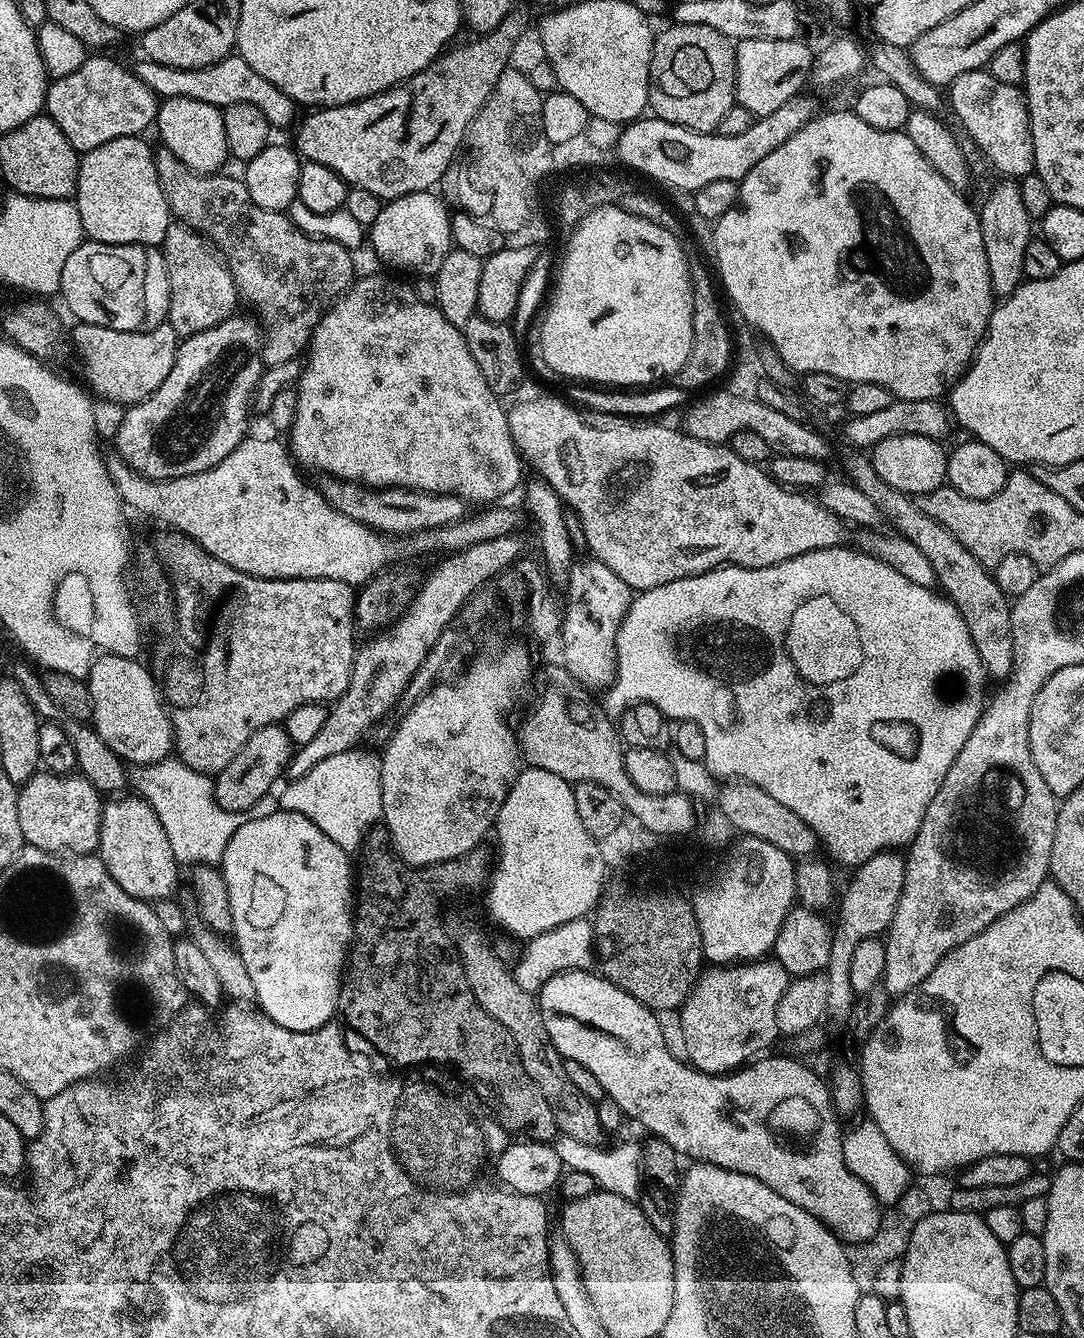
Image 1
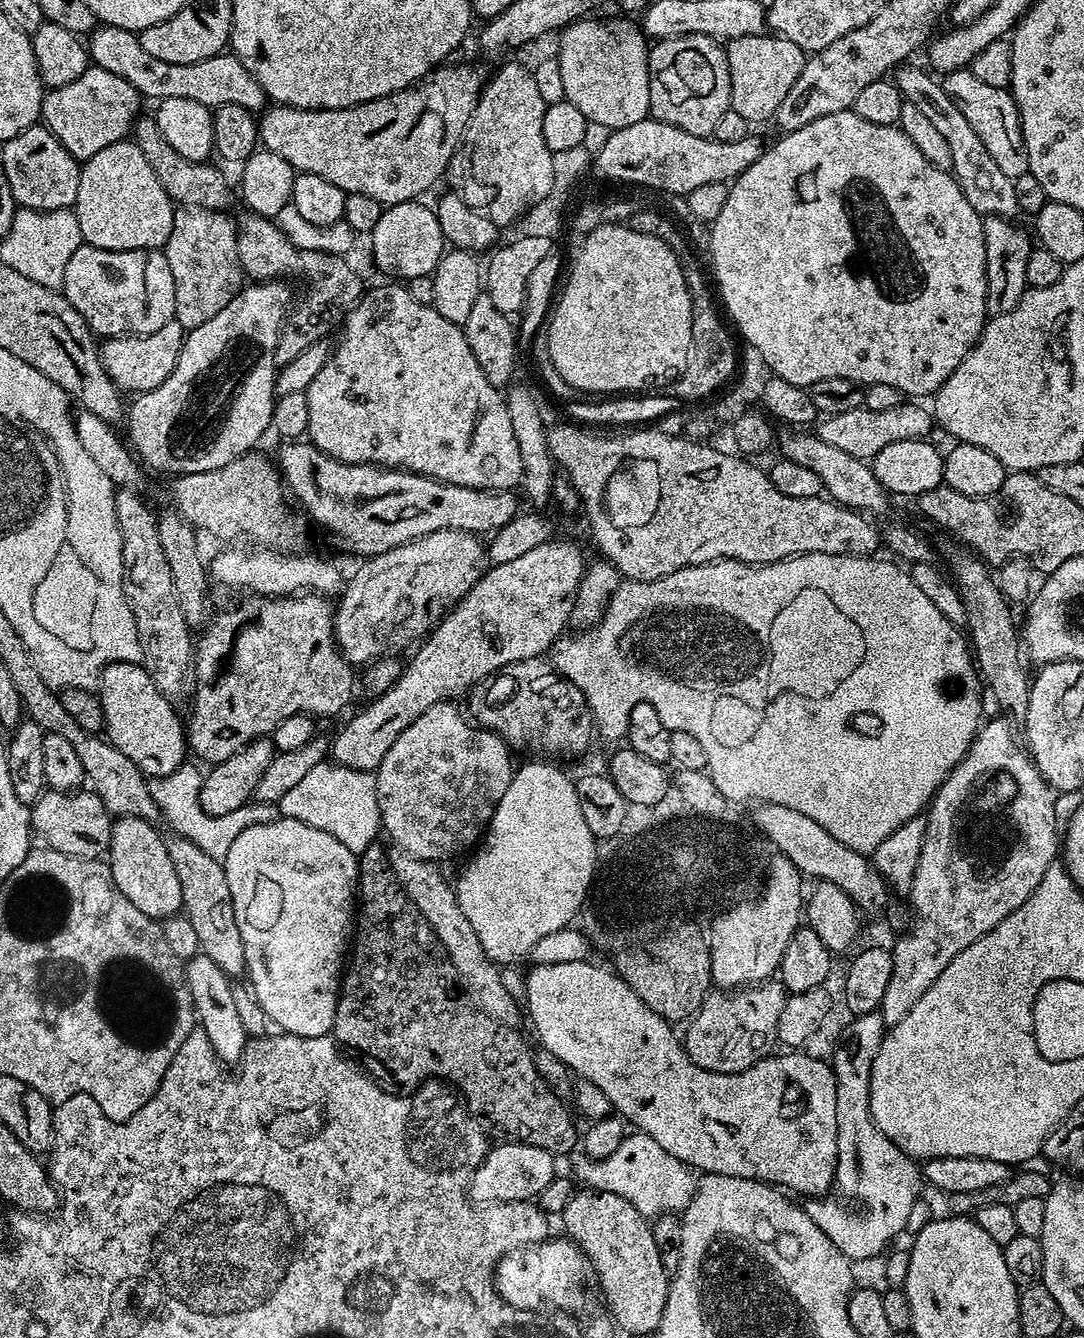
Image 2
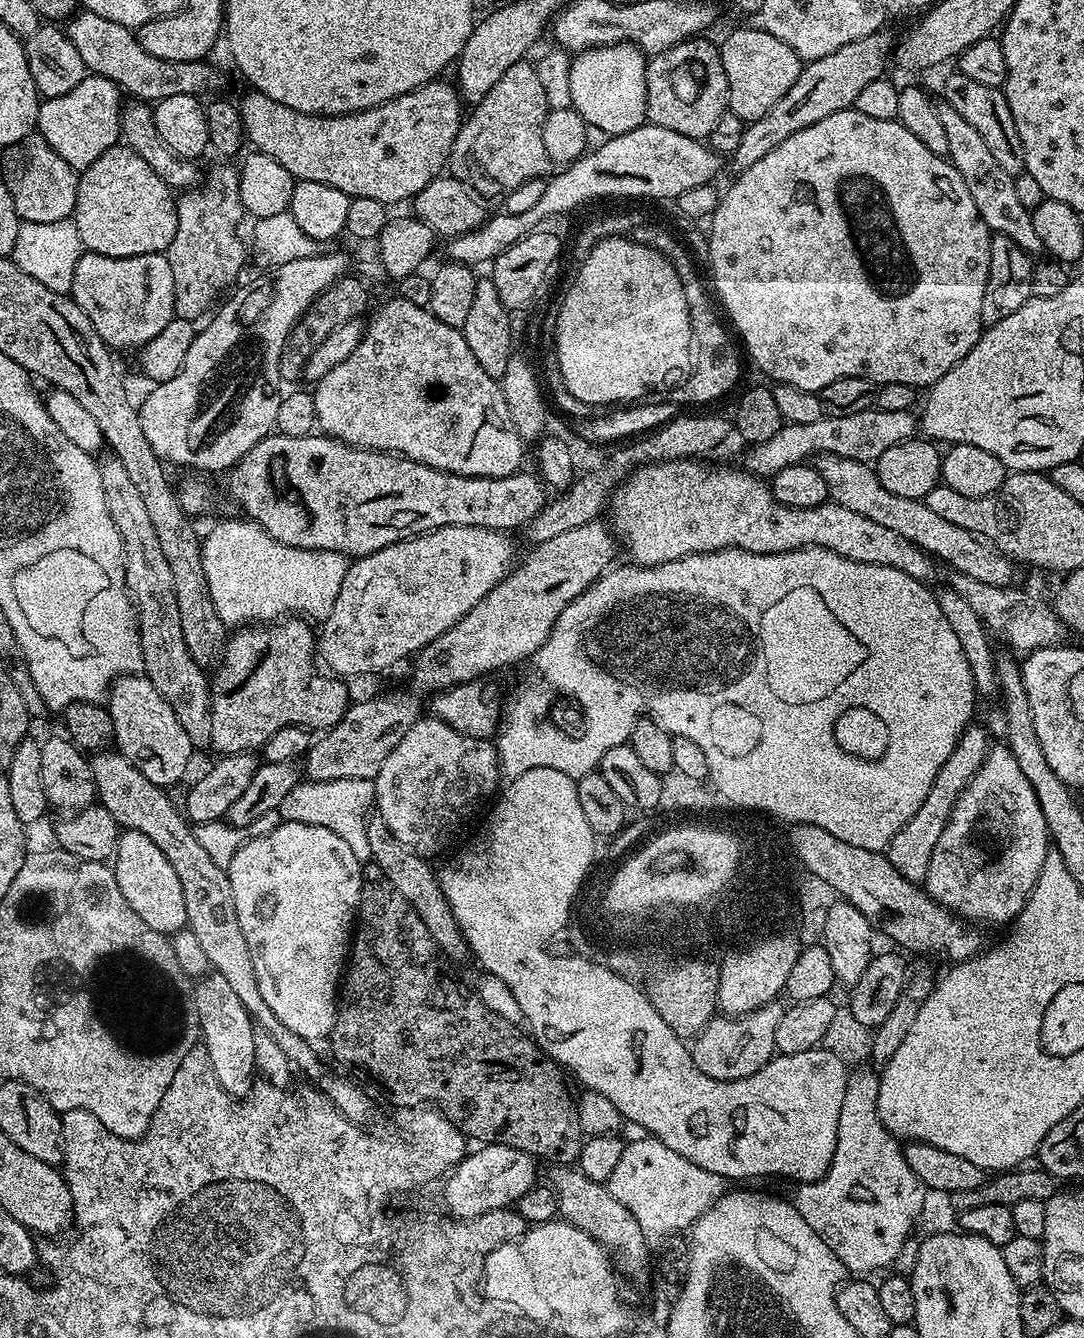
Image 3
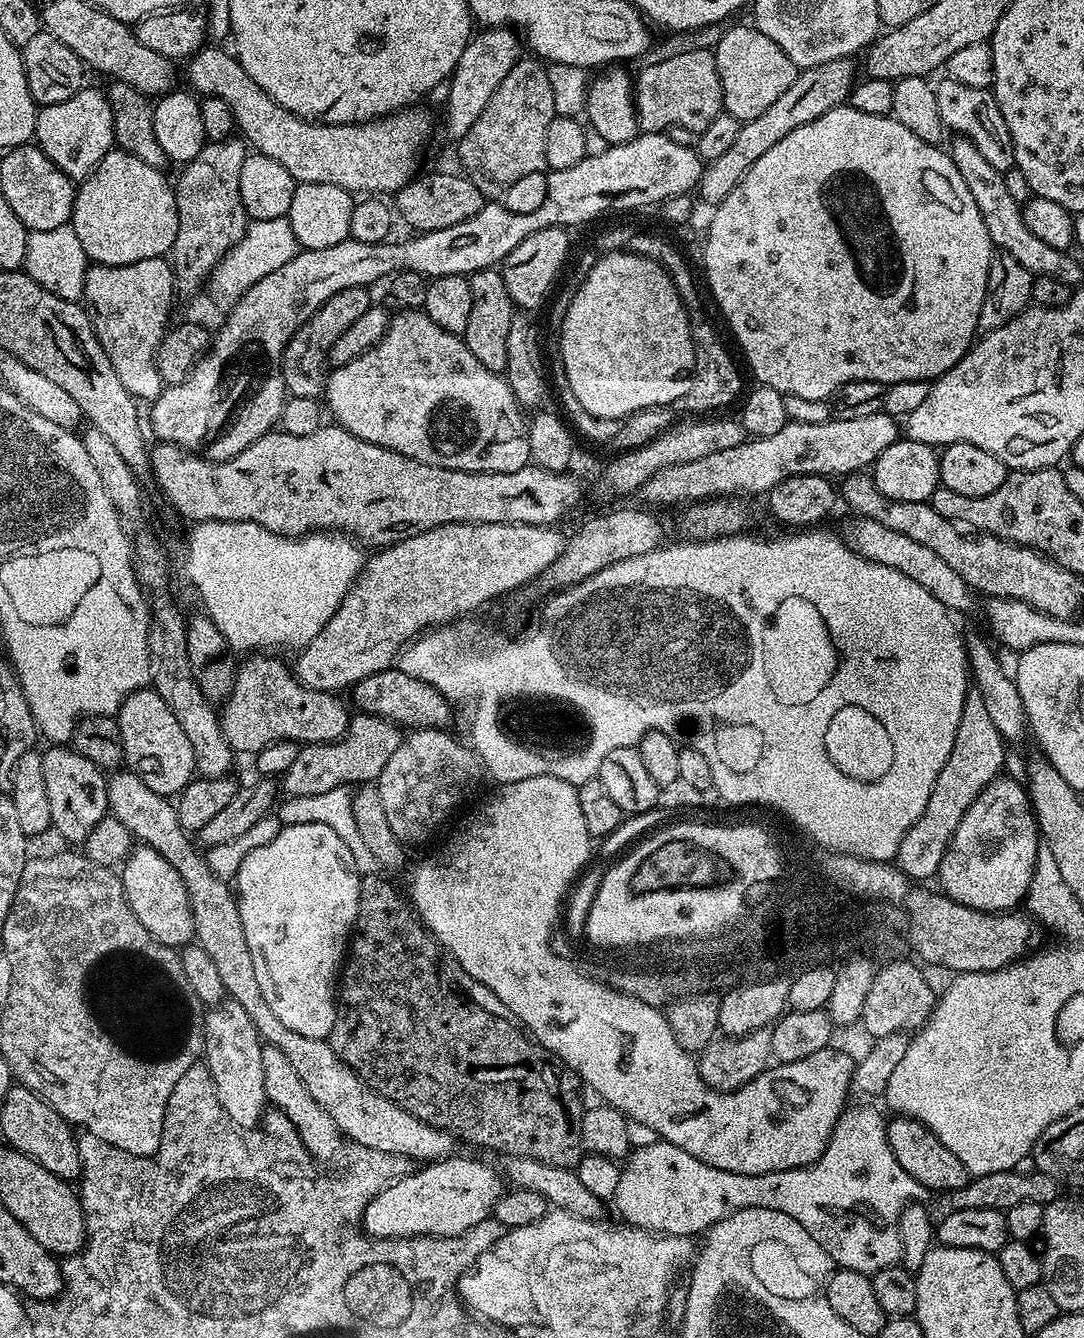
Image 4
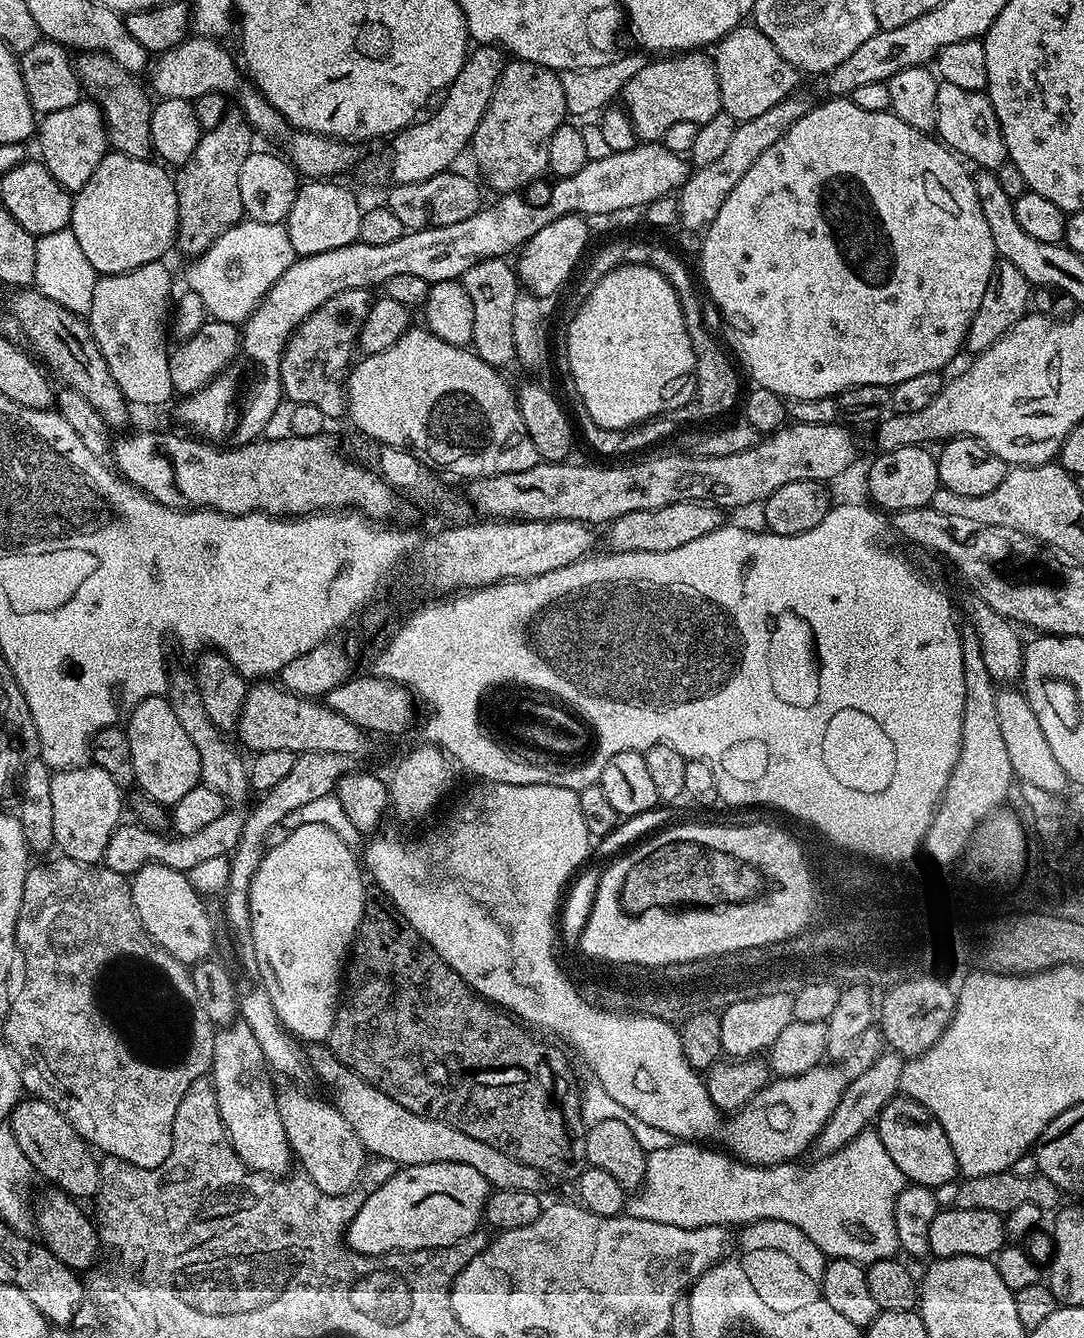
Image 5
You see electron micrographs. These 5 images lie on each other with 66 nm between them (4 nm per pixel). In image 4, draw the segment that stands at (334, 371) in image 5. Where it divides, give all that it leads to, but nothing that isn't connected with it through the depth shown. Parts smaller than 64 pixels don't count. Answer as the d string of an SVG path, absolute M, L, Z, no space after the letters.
M368 288L342 290L334 298L330 298L330 302L323 304L306 323L300 325L300 329L297 330L296 335L289 338L288 345L284 348L284 357L280 363L282 378L284 379L284 391L288 396L317 398L323 393L326 383L328 351L334 346L334 342L338 342L338 338L342 338L342 334L346 330L350 330L350 326L354 326L354 322L358 322L358 318L362 318L362 314L366 314L366 310L370 307L368 294L370 294Z

